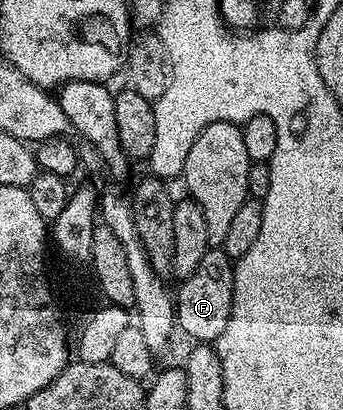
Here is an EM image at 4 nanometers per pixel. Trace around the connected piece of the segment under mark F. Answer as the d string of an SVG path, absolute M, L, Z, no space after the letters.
M211 247L200 258L200 266L191 276L185 277L182 284L176 288L176 324L186 336L191 336L194 342L217 342L220 334L224 334L224 326L228 326L232 314L232 294L234 293L234 266L235 261L231 260L228 253L222 251L221 247Z

